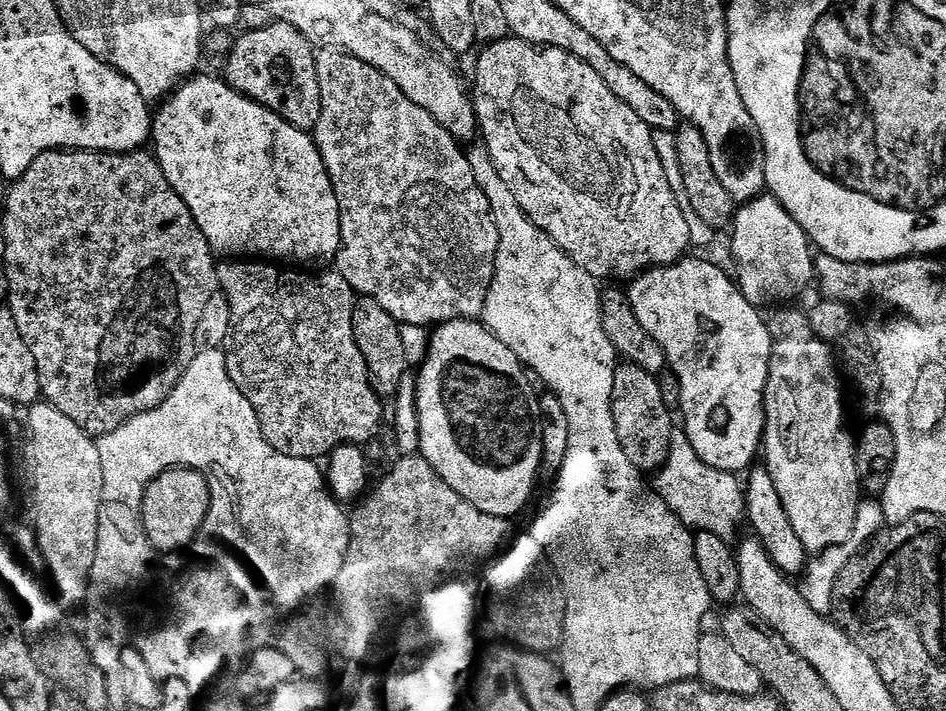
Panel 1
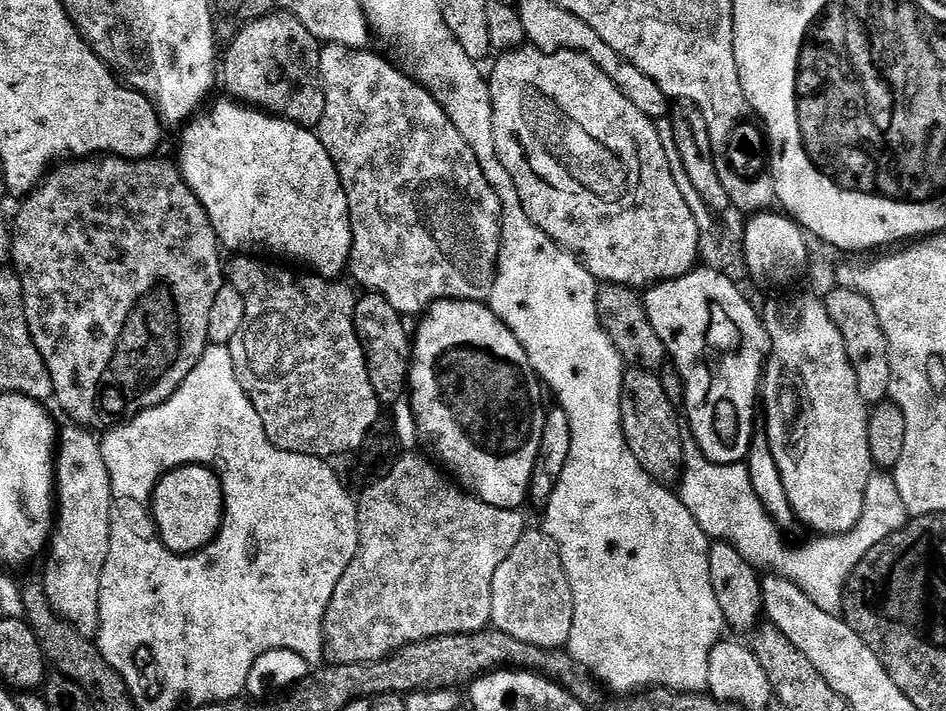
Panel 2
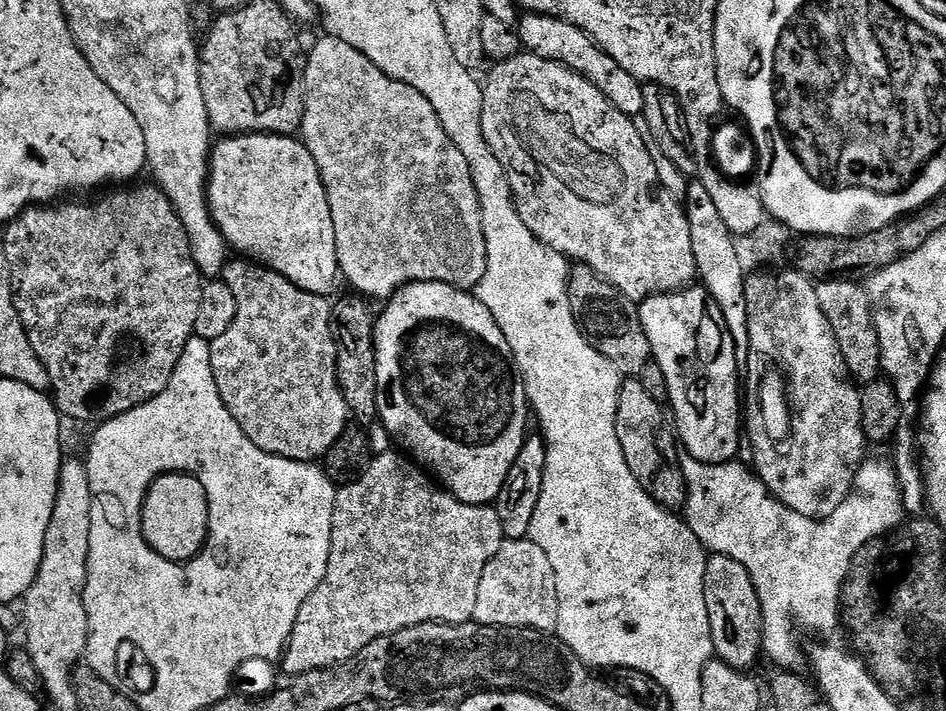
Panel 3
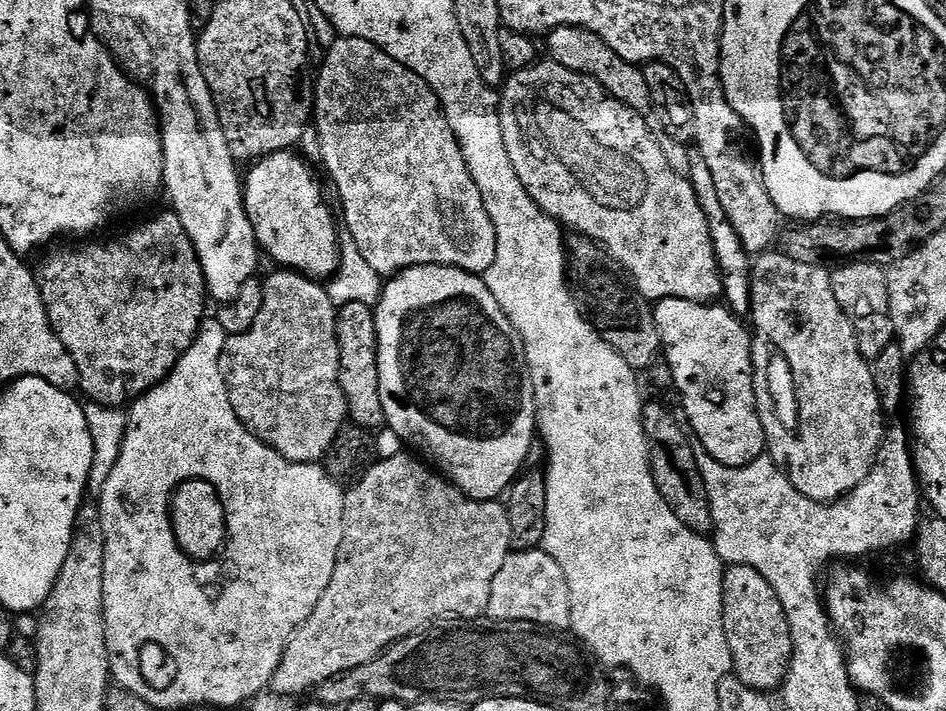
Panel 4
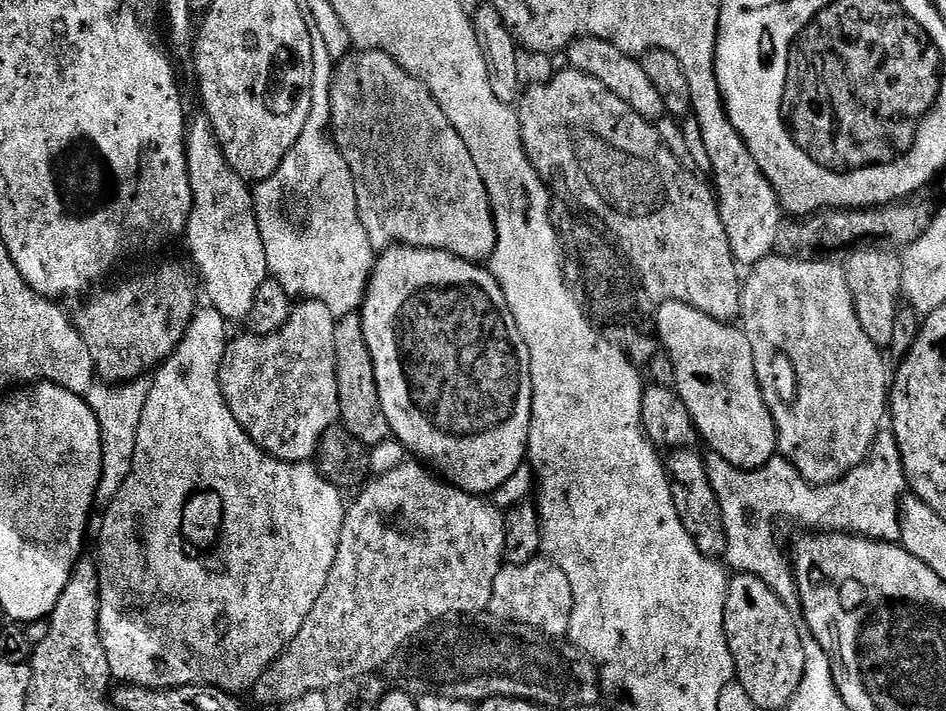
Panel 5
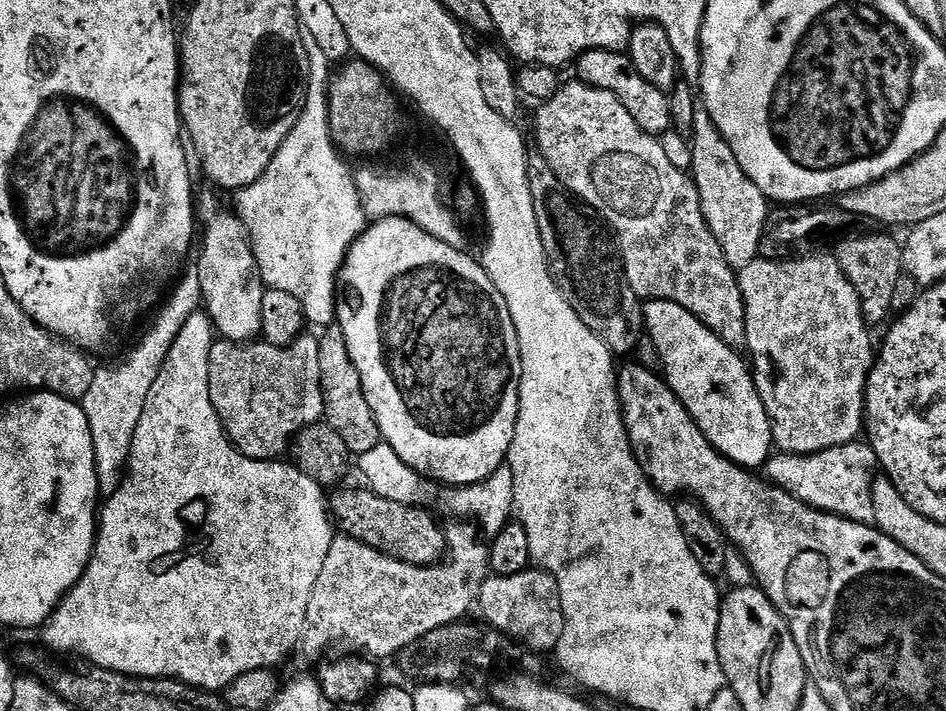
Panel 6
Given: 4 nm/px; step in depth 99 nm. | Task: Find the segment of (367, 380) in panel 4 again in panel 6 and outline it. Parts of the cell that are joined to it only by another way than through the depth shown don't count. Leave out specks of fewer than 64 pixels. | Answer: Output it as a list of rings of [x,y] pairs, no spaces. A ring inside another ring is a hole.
[[[336,330],[322,336],[320,351],[323,353],[320,357],[320,365],[324,386],[324,420],[342,437],[342,442],[346,442],[349,453],[359,457],[366,454],[366,450],[374,450],[374,446],[382,443],[382,437],[380,427],[376,425],[376,416],[364,397],[364,387],[358,370],[348,357],[343,331]]]

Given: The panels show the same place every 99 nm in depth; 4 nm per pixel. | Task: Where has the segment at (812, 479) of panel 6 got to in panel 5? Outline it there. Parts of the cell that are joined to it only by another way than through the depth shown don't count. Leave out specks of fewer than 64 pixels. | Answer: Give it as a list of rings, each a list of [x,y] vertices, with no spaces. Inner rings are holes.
[[[881,430],[876,433],[876,440],[868,449],[868,455],[860,464],[855,464],[850,471],[829,484],[811,484],[806,482],[789,460],[774,458],[761,468],[745,470],[736,468],[719,456],[709,451],[703,457],[709,484],[713,488],[721,506],[722,522],[726,534],[726,564],[729,569],[746,576],[757,576],[778,594],[778,598],[793,610],[800,608],[800,595],[796,589],[796,573],[786,552],[780,549],[780,540],[776,537],[776,520],[793,520],[801,524],[804,530],[818,532],[847,532],[850,536],[866,536],[869,540],[887,540],[896,542],[900,539],[900,497],[905,495],[906,481],[900,451],[891,431]]]

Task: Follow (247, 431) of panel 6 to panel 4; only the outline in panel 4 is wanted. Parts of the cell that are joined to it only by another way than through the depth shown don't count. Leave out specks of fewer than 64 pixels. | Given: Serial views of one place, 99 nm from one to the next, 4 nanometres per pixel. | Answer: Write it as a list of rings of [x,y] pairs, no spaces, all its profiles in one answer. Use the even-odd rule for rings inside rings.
[[[276,270],[269,280],[263,281],[261,310],[249,329],[242,333],[242,340],[256,340],[256,348],[262,348],[264,356],[250,364],[250,384],[236,380],[234,392],[226,392],[234,414],[252,435],[279,456],[299,464],[323,461],[328,447],[345,427],[348,416],[348,403],[340,388],[340,347],[336,337],[338,308],[329,289],[320,284],[323,283],[291,270]]]

